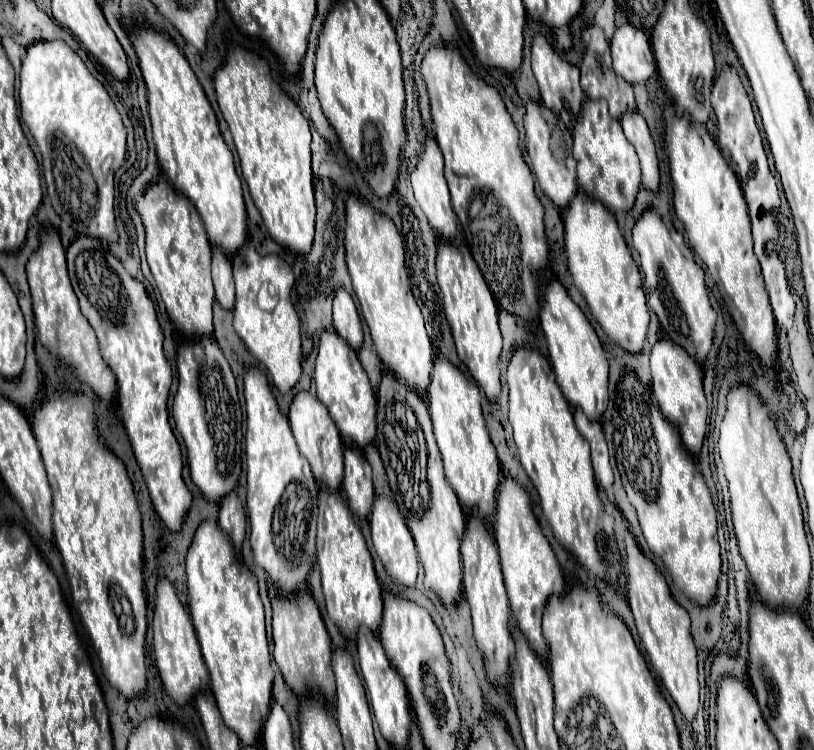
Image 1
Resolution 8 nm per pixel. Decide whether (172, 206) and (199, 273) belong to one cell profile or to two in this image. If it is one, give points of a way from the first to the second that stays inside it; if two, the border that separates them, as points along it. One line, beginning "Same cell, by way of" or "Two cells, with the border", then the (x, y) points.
Same cell, by way of (185, 213), (186, 248)

